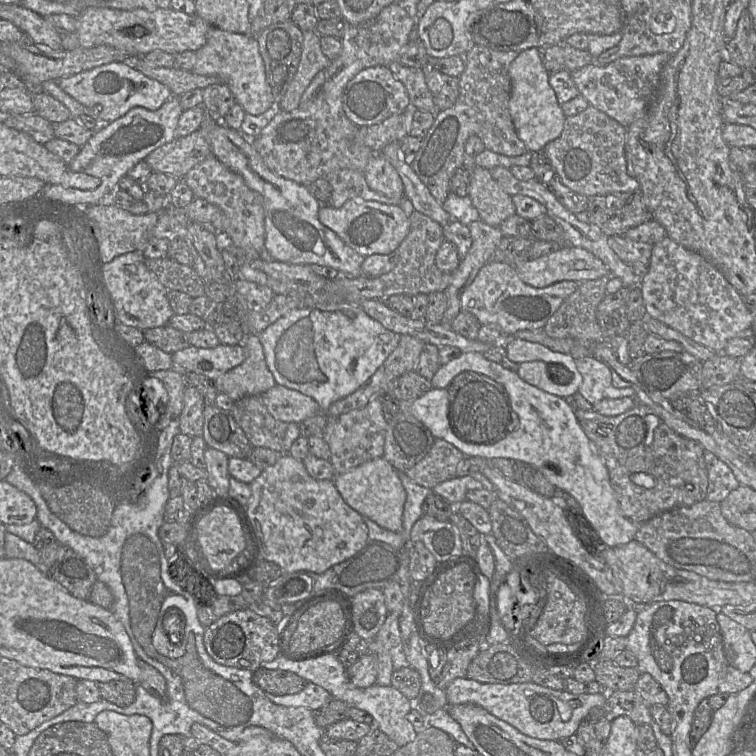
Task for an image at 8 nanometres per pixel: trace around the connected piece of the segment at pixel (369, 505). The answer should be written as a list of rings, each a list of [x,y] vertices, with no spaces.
[[[383,456],[366,461],[343,474],[336,474],[333,481],[343,500],[362,517],[387,530],[402,531],[406,491],[399,472]]]

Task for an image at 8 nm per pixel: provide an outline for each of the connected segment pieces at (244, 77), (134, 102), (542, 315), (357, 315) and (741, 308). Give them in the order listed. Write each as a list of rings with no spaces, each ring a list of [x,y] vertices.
[[[211,27],[207,33],[205,45],[196,51],[196,54],[197,61],[192,72],[219,77],[228,86],[236,103],[244,109],[246,114],[259,116],[272,111],[273,117],[277,112],[256,37]]]
[[[114,61],[61,78],[57,82],[63,91],[92,109],[101,124],[117,120],[134,107],[156,111],[172,96],[167,86],[144,75],[130,61]]]
[[[496,261],[487,262],[478,272],[473,282],[461,296],[461,311],[473,314],[481,325],[495,323],[501,328],[503,335],[514,334],[521,330],[544,329],[545,324],[558,310],[563,301],[576,291],[580,282],[565,280],[543,288],[535,288],[523,282],[514,265]]]
[[[347,301],[324,302],[315,304],[314,307],[292,309],[258,335],[266,364],[276,384],[313,398],[322,414],[327,413],[333,402],[362,386],[383,365],[400,341],[400,334],[388,330],[371,318],[359,304]]]
[[[668,236],[653,245],[649,271],[640,288],[647,317],[659,320],[716,354],[723,353],[730,339],[752,327],[753,313],[721,271]]]

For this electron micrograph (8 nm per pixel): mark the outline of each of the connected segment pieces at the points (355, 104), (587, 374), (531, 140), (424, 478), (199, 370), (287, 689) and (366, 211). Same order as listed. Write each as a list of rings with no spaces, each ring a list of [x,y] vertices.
[[[385,66],[363,69],[353,77],[343,92],[343,109],[358,127],[379,124],[392,115],[402,113],[410,104],[405,86]]]
[[[584,357],[577,359],[576,365],[583,377],[579,393],[592,405],[605,398],[635,397],[634,389],[613,386],[611,370],[605,363],[593,357]]]
[[[536,47],[521,51],[509,67],[511,80],[509,111],[517,136],[530,152],[543,151],[546,144],[561,135],[565,123],[566,116],[549,84],[549,75]]]
[[[435,439],[428,453],[405,474],[420,486],[432,489],[456,477],[456,470],[465,455],[451,443]]]
[[[220,343],[214,348],[198,348],[190,345],[172,354],[175,368],[182,372],[194,372],[212,380],[217,380],[245,359],[246,349],[240,344]]]
[[[259,667],[253,672],[253,681],[266,695],[273,696],[299,693],[308,683],[292,671],[266,667]]]
[[[350,199],[340,208],[321,205],[318,219],[334,231],[345,244],[364,257],[394,252],[407,236],[410,227],[409,209],[402,204],[385,204],[360,199]]]

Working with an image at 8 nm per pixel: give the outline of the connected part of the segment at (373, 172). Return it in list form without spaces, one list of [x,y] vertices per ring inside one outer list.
[[[381,151],[374,152],[369,159],[364,176],[370,189],[395,201],[403,201],[405,198],[404,186],[398,172]]]

